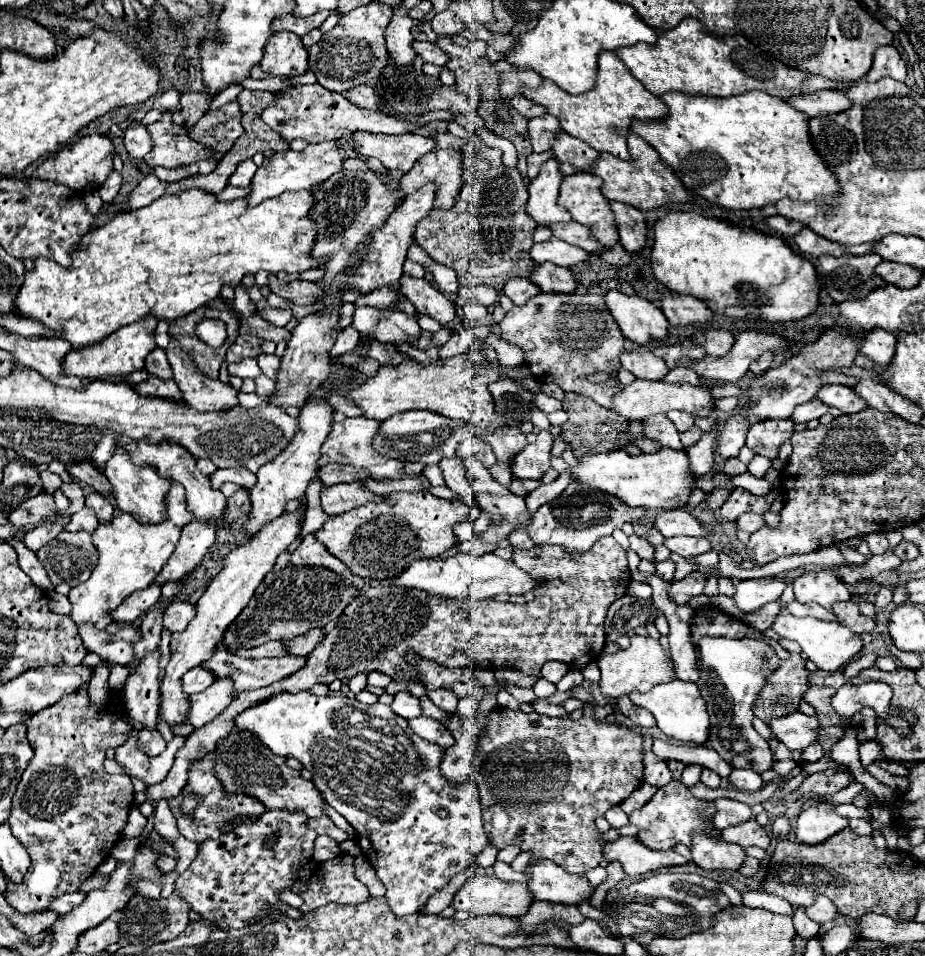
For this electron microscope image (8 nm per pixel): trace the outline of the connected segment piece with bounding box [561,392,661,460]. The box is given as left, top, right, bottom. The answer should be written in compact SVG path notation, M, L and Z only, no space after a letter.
M565 394L563 400L563 410L569 414L567 424L563 424L563 438L567 438L567 442L573 446L575 456L581 460L581 456L589 454L589 452L613 452L613 450L621 450L625 444L635 444L641 448L641 452L657 452L661 448L661 444L657 444L655 440L649 438L637 438L637 440L629 440L627 436L627 428L629 422L613 412L609 412L607 408L601 408L599 404L595 404L591 398L579 396L579 394Z

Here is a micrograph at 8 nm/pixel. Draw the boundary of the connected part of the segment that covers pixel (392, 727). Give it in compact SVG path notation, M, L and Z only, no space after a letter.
M285 692L239 714L235 728L253 732L277 756L297 758L309 772L315 772L313 782L321 796L359 834L357 844L383 882L387 890L385 898L397 916L419 912L425 902L457 872L465 870L471 858L489 842L483 830L479 792L473 780L451 786L449 780L441 776L439 768L445 750L417 736L405 718L397 716L381 702L369 706L341 694L313 696L309 692Z

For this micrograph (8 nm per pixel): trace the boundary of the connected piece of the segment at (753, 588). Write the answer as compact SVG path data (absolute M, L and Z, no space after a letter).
M759 578L759 580L741 580L737 584L735 602L743 612L759 610L761 606L779 600L787 588L783 578Z

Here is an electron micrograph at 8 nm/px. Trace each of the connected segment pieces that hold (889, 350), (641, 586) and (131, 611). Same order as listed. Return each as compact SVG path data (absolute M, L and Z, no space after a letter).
M881 328L871 330L863 340L861 354L867 356L873 366L889 366L895 354L895 334L889 334Z
M631 581L627 593L634 598L650 600L652 598L652 588L645 583Z
M151 584L145 590L133 592L129 598L123 600L123 604L117 610L113 610L113 620L117 620L119 624L133 624L159 600L159 596L161 596L159 584Z

